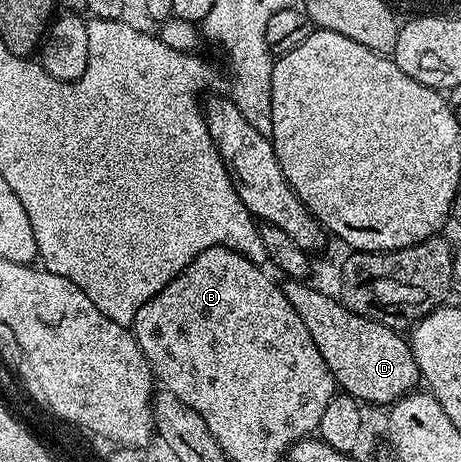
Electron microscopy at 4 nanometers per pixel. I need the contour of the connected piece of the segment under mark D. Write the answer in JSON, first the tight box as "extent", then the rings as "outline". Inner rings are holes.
{"extent":[280,279,419,406],"outline":[[[283,279],[280,287],[284,298],[292,302],[292,310],[300,314],[308,334],[312,334],[312,342],[316,342],[320,358],[334,375],[335,385],[345,395],[357,398],[363,405],[389,406],[419,387],[416,358],[409,339],[399,329],[356,314],[341,299],[322,294],[310,282]]]}

